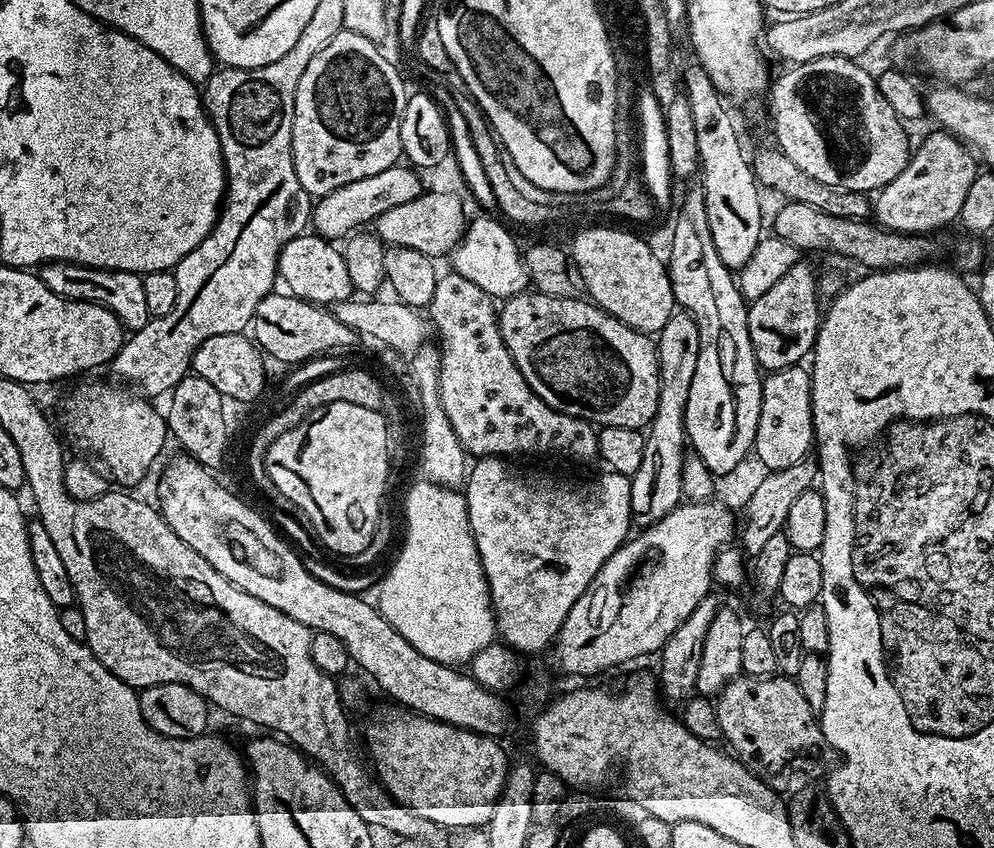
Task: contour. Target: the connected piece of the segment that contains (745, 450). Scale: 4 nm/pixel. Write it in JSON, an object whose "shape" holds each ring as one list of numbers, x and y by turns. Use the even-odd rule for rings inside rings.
{"shape":[[699,186,684,196,684,201,675,209,676,222,673,230,672,252,666,261,672,293,677,305,692,316,701,336,698,350,698,366,694,382,690,382,690,398,686,398,684,411,684,434,691,451,698,453,702,462,710,466,712,475,719,478,726,475,738,462,742,462,753,451,755,432,758,430,759,412,763,402,762,369,756,363,751,348,750,330,747,329,749,305,746,303,733,269,727,268,714,250,714,238,710,238,710,221,706,219,706,198]]}

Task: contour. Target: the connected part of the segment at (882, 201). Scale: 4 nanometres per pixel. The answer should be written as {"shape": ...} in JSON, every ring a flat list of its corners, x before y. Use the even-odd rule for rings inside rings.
{"shape":[[935,130,920,145,915,145,914,151,908,157,908,164,887,186,880,189,874,196,874,220,879,227,887,232,904,232,907,236,932,234,947,224,955,225,960,219,960,211,966,202,966,194,970,194,970,186,978,179,976,172,977,157,973,149,964,141,952,136,949,132]]}

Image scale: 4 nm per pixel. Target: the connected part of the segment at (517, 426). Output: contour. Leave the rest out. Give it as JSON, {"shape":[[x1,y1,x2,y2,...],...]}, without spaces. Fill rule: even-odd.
{"shape":[[448,270,448,273,441,275,434,286,434,298,426,309,427,315,430,317,431,327,440,334,438,339,438,347,441,354,440,377,438,378,438,390,440,391,440,400,443,410,446,412,450,424,453,426,454,432,458,436,464,451,472,458,483,458,485,456,499,456,501,458,513,458,512,456,569,456,572,460,596,460,600,455,598,450,598,438,596,437,597,429,588,421,582,418,574,418,570,414,562,414,558,410,554,410,550,406,546,406,546,402,542,402,542,398,538,398,538,394,534,394,534,390,530,390,530,386,526,382,526,378,522,378,522,370,518,370,518,366,514,362,514,358,510,358,510,350,506,350,506,342,502,342,502,334,500,333,500,317,498,315,497,301,490,295,486,294,486,290,482,290,482,286,478,286,475,282,470,282,470,278,462,278,462,274,458,274,454,270]]}

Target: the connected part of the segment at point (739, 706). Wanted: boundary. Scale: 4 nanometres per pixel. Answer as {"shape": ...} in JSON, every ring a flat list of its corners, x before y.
{"shape":[[739,675,730,681,724,691,714,700,718,725,727,747,737,760,746,765,751,772,770,787,779,789,795,772,812,772,816,768,816,759,826,752,824,735,820,729,818,714,810,710,802,690,798,690,795,679,782,676,746,676]]}

